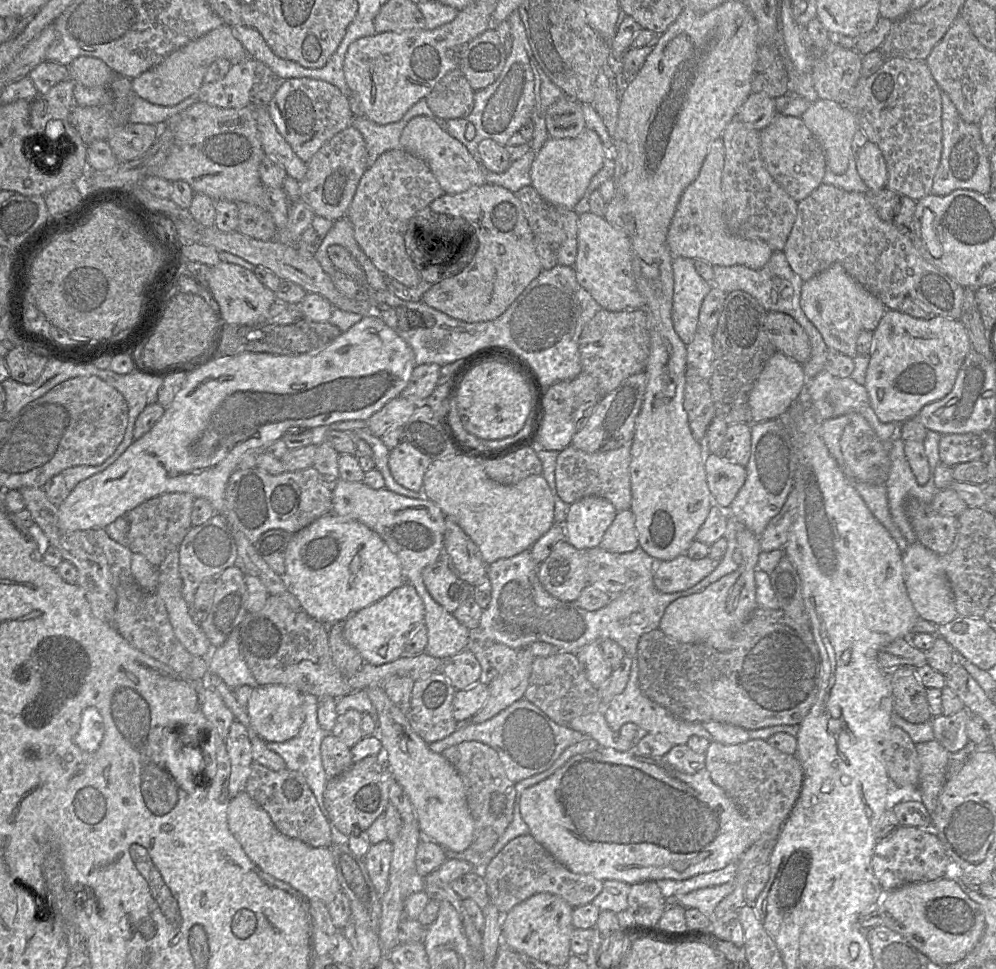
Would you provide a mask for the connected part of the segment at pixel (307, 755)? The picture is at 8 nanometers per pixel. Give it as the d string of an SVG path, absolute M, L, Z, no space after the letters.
M303 695L303 705L305 712L304 722L296 736L285 741L285 742L266 742L266 746L269 750L279 755L286 764L286 769L300 773L306 780L310 787L313 795L316 798L318 806L326 822L330 827L331 840L335 844L348 844L348 836L342 834L332 823L329 814L323 803L323 791L327 783L327 775L322 766L322 759L320 753L321 742L324 737L331 734L324 731L318 724L317 720L317 709L318 709L318 698L310 695Z

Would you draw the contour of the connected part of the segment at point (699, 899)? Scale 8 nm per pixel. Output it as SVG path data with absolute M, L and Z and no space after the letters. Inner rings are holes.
M733 882L693 890L667 897L667 903L680 903L684 908L696 908L709 918L718 903L733 891Z

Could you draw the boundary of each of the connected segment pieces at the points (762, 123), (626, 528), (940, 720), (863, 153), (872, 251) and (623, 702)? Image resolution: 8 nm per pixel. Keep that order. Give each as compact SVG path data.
M751 93L737 113L737 119L748 127L762 130L778 113L775 98L764 93Z
M631 510L618 511L606 530L600 547L613 554L634 551L639 546L635 516Z
M963 708L950 716L939 715L930 720L935 740L949 753L957 753L967 746L969 739L966 724L970 715L970 712Z
M867 141L856 155L856 165L861 179L875 192L887 188L888 171L880 148L873 142Z
M821 183L809 196L798 202L796 219L786 241L784 254L792 270L803 282L832 264L839 263L855 281L881 300L888 310L900 310L904 298L910 297L932 315L960 319L965 288L925 260L913 242L893 222L883 221L865 194L847 192Z
M632 659L630 676L624 691L616 695L611 702L603 708L604 717L614 732L619 732L626 723L634 723L639 726L646 734L662 734L674 745L686 744L688 739L693 736L701 736L711 742L715 741L713 736L703 727L702 722L685 721L672 715L663 706L645 697L638 684L638 660Z

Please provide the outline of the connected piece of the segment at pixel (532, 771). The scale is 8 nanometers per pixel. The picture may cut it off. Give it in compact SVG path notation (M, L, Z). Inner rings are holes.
M522 698L494 717L482 723L466 722L442 740L429 743L432 752L441 754L445 749L462 742L477 741L492 747L503 764L508 779L518 783L549 769L566 748L582 741L585 736L569 726L560 726L540 708Z

